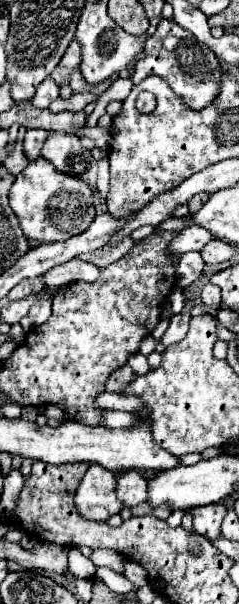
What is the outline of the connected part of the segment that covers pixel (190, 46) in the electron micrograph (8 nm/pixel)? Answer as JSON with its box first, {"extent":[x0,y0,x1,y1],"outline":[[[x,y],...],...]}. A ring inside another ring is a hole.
{"extent":[132,19,222,109],"outline":[[[162,19],[158,23],[156,33],[144,43],[144,55],[146,57],[138,59],[136,63],[136,71],[132,77],[134,83],[140,83],[148,75],[160,75],[190,109],[202,109],[216,97],[218,77],[222,69],[216,55],[200,41],[194,41],[194,37],[190,37],[190,33],[186,33],[186,29],[182,29],[176,21]]]}

